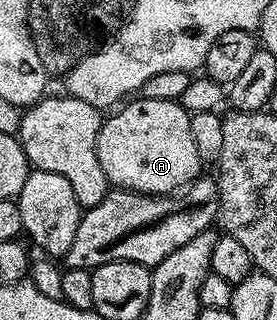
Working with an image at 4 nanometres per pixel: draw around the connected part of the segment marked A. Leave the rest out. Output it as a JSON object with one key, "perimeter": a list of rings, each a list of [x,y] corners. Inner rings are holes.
{"perimeter":[[[134,99],[114,110],[119,112],[111,111],[111,116],[102,121],[98,157],[107,181],[118,190],[166,196],[199,179],[201,172],[198,171],[204,168],[204,162],[196,154],[192,139],[191,113],[177,100]]]}

